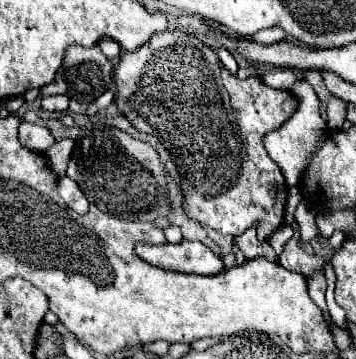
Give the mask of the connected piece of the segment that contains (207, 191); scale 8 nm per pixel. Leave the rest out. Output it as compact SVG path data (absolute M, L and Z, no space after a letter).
M167 29L167 33L157 33L155 37L151 37L151 41L147 41L147 45L141 45L137 51L129 53L121 53L119 57L119 63L117 63L117 69L115 69L115 83L117 83L117 107L119 111L131 121L131 125L137 129L137 131L143 131L143 133L149 133L149 135L155 135L159 139L159 143L171 153L183 181L183 197L185 197L185 211L191 219L203 223L203 225L209 225L211 229L219 231L221 235L241 235L245 229L249 227L255 227L257 229L257 237L259 239L269 239L269 235L273 231L277 231L283 223L283 213L285 213L285 199L287 199L287 185L285 185L285 177L283 173L279 171L279 167L269 159L265 147L263 147L263 135L281 127L297 109L297 101L295 97L289 93L289 91L277 91L277 89L269 89L259 77L247 77L245 81L237 79L235 75L227 73L227 69L219 63L215 51L211 47L207 47L199 37L193 37L191 33L185 33L185 31L173 31L173 29Z

